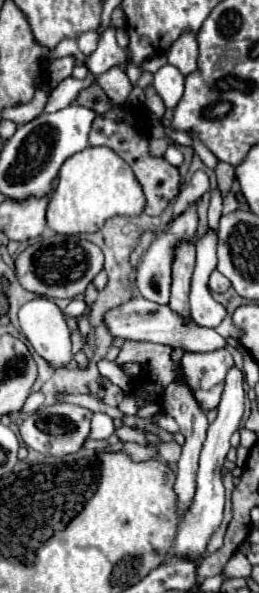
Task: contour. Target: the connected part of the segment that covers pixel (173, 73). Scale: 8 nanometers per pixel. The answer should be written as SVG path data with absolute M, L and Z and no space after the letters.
M164 65L154 73L154 87L160 93L160 97L164 99L166 107L172 109L176 107L176 103L182 97L184 91L184 75L180 73L178 67L174 65Z

